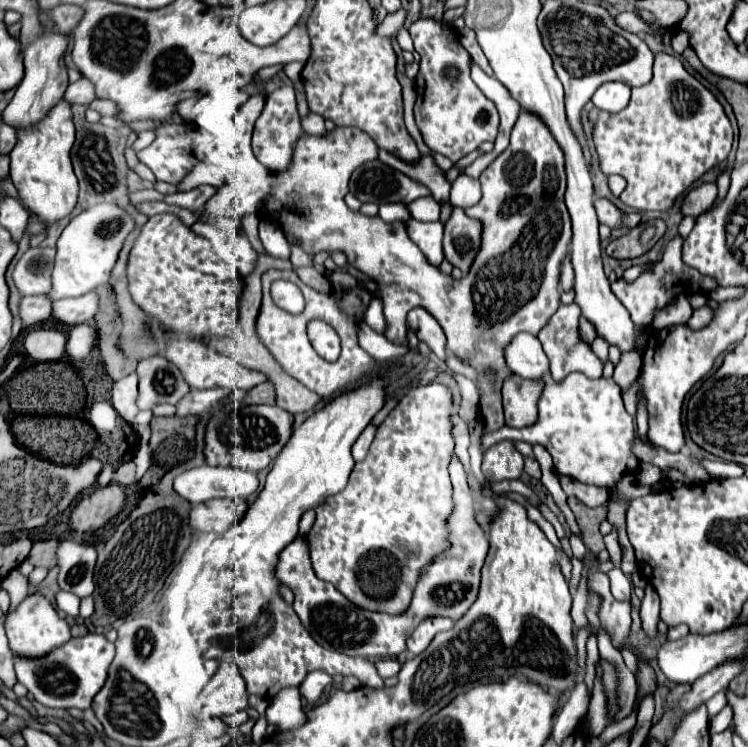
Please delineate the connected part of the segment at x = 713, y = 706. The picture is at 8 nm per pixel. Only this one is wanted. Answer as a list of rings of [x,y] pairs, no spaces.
[[[721,690],[721,692],[715,694],[705,706],[707,706],[707,712],[709,712],[709,716],[711,716],[711,714],[717,714],[725,704],[727,704],[727,700],[725,700],[725,690]]]

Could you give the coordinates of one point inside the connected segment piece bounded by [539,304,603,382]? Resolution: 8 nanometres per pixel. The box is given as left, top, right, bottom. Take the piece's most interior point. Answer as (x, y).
(567, 353)

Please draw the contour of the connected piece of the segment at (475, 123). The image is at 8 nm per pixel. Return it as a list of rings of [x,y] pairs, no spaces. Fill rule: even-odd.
[[[421,18],[409,26],[409,34],[415,44],[415,52],[421,56],[419,74],[415,77],[417,99],[414,104],[414,117],[425,144],[437,152],[447,156],[451,162],[457,162],[471,150],[479,148],[483,142],[495,142],[499,132],[499,112],[497,106],[475,86],[471,80],[469,64],[471,56],[459,42],[459,32],[449,24],[437,22],[433,18]],[[445,66],[459,68],[459,80],[451,82],[443,78]],[[423,76],[423,88],[421,88]]]

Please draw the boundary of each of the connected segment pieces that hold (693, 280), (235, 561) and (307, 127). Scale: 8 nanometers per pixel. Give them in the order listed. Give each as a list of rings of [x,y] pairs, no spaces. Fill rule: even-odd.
[[[677,234],[665,248],[665,254],[659,262],[653,262],[649,270],[641,272],[641,276],[633,282],[633,284],[627,284],[625,280],[617,280],[615,284],[611,284],[611,290],[613,294],[623,302],[623,306],[629,310],[631,314],[631,320],[641,326],[641,328],[649,328],[653,324],[653,318],[655,318],[655,312],[665,308],[675,296],[679,294],[685,294],[685,296],[691,296],[693,294],[707,294],[715,288],[719,288],[719,282],[715,282],[715,278],[711,276],[703,276],[691,268],[685,266],[685,262],[681,260],[681,246],[683,246],[683,238]]]
[[[373,378],[357,390],[337,396],[323,410],[297,426],[287,446],[275,458],[259,498],[249,506],[245,518],[221,536],[229,552],[225,560],[231,562],[219,566],[209,560],[197,576],[197,584],[187,598],[189,630],[199,644],[201,638],[205,638],[205,646],[209,646],[203,654],[205,658],[215,658],[219,662],[235,660],[249,694],[273,698],[281,688],[299,686],[313,670],[323,670],[329,676],[355,676],[363,686],[383,686],[375,662],[363,656],[325,650],[307,634],[293,606],[283,602],[279,594],[281,582],[275,576],[277,558],[285,546],[297,538],[301,516],[347,486],[355,466],[351,448],[371,418],[383,408],[383,402],[383,380]],[[201,622],[205,624],[203,636]]]
[[[311,112],[307,118],[301,120],[301,124],[303,124],[303,130],[305,130],[307,134],[315,134],[315,136],[323,136],[323,134],[327,134],[325,120],[323,120],[319,114],[313,114],[313,112]]]

